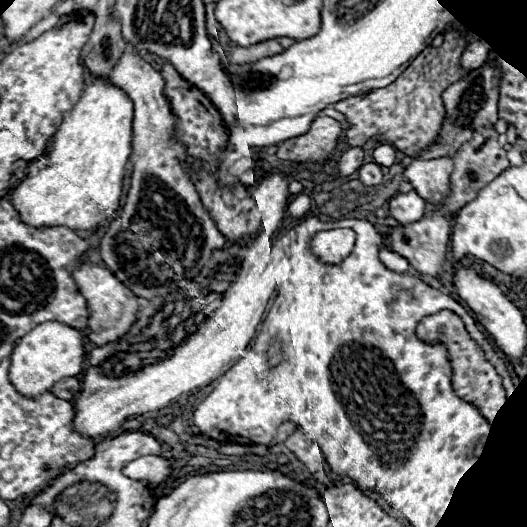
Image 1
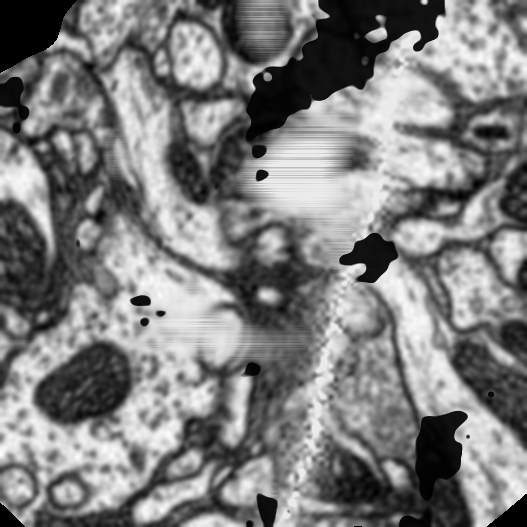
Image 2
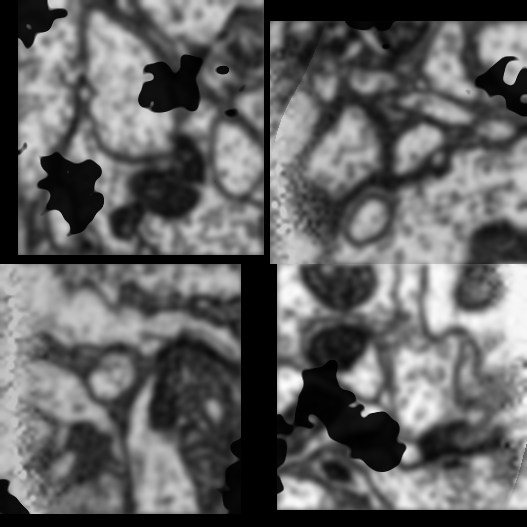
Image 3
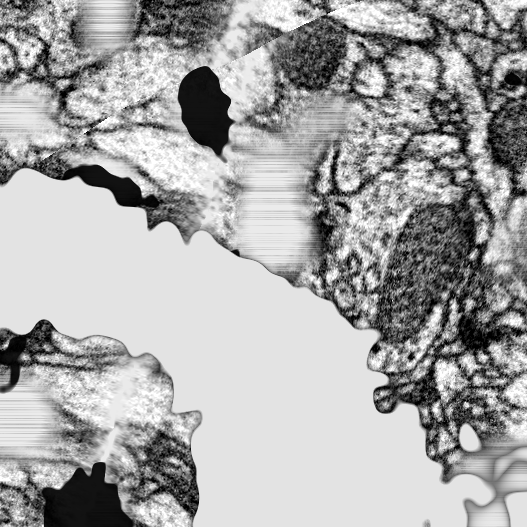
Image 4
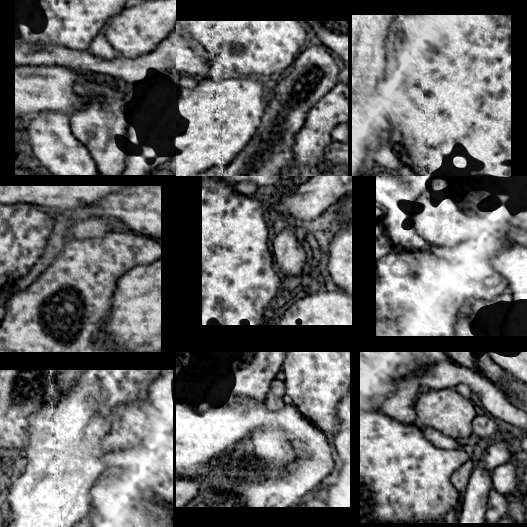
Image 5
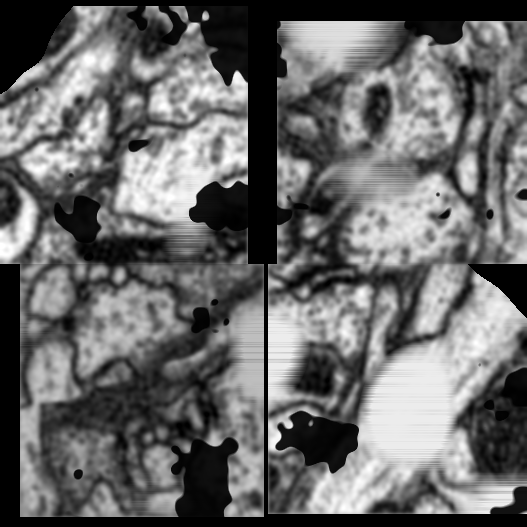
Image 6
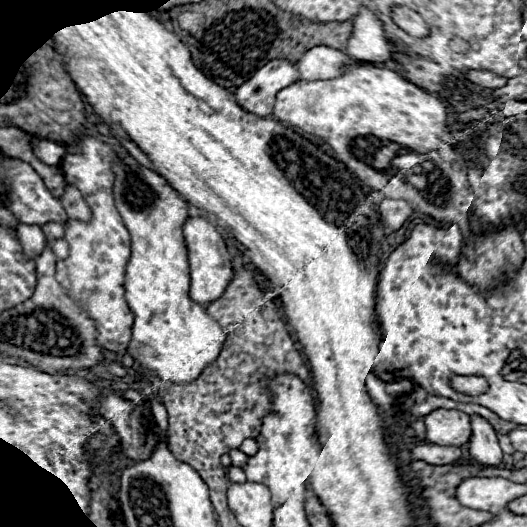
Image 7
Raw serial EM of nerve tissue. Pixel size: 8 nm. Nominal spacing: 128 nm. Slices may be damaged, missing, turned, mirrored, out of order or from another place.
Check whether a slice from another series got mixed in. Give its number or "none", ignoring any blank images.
4

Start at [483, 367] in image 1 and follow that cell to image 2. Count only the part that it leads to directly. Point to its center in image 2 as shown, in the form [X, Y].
[71, 491]

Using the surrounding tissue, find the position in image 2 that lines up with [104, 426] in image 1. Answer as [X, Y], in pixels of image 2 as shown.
[116, 106]

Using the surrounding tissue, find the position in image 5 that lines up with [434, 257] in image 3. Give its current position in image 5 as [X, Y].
[463, 52]

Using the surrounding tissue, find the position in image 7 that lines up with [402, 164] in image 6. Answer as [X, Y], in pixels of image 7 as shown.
[443, 142]

